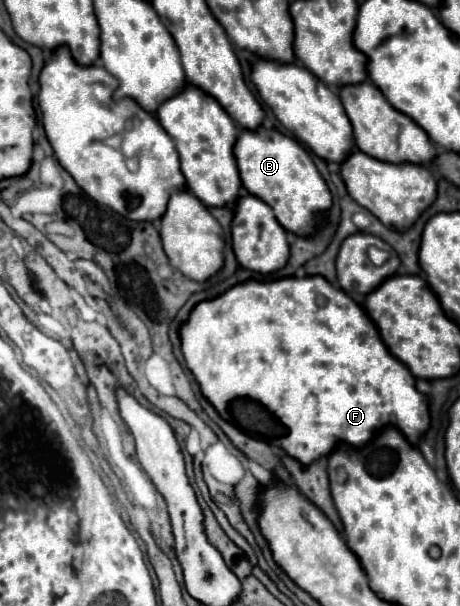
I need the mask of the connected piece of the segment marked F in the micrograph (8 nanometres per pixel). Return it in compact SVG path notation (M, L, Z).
M323 276L281 278L281 280L273 280L273 282L247 280L243 284L237 284L231 290L227 290L225 294L221 294L219 298L205 300L193 308L189 320L181 326L181 346L183 346L185 362L187 362L189 370L193 372L193 376L197 378L203 396L215 406L215 410L221 414L221 418L225 418L227 422L237 426L247 436L253 436L257 440L265 440L271 446L283 448L289 456L293 456L301 464L311 464L321 456L329 456L333 452L333 448L337 448L339 444L349 444L351 448L361 448L385 426L397 428L399 432L405 434L405 438L413 446L417 446L421 436L431 426L429 402L427 402L427 396L415 388L415 376L409 372L409 368L405 364L401 364L397 358L391 356L391 352L385 348L385 344L377 332L377 326L371 322L369 316L365 316L365 310L353 298L349 298L343 290L335 290Z

